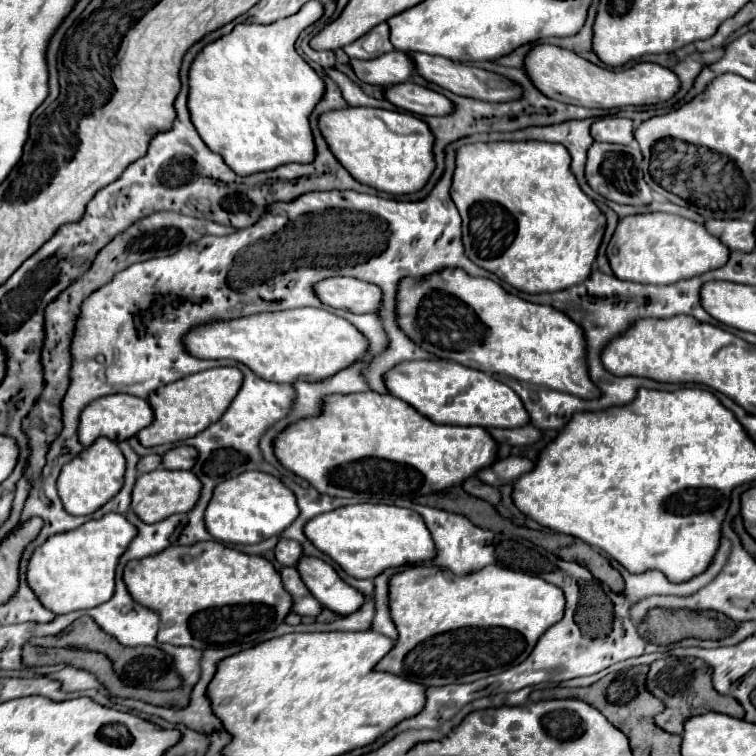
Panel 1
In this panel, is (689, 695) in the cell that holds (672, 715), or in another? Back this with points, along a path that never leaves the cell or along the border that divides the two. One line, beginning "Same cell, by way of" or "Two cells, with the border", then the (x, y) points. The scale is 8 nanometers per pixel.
Same cell, by way of (681, 704)

